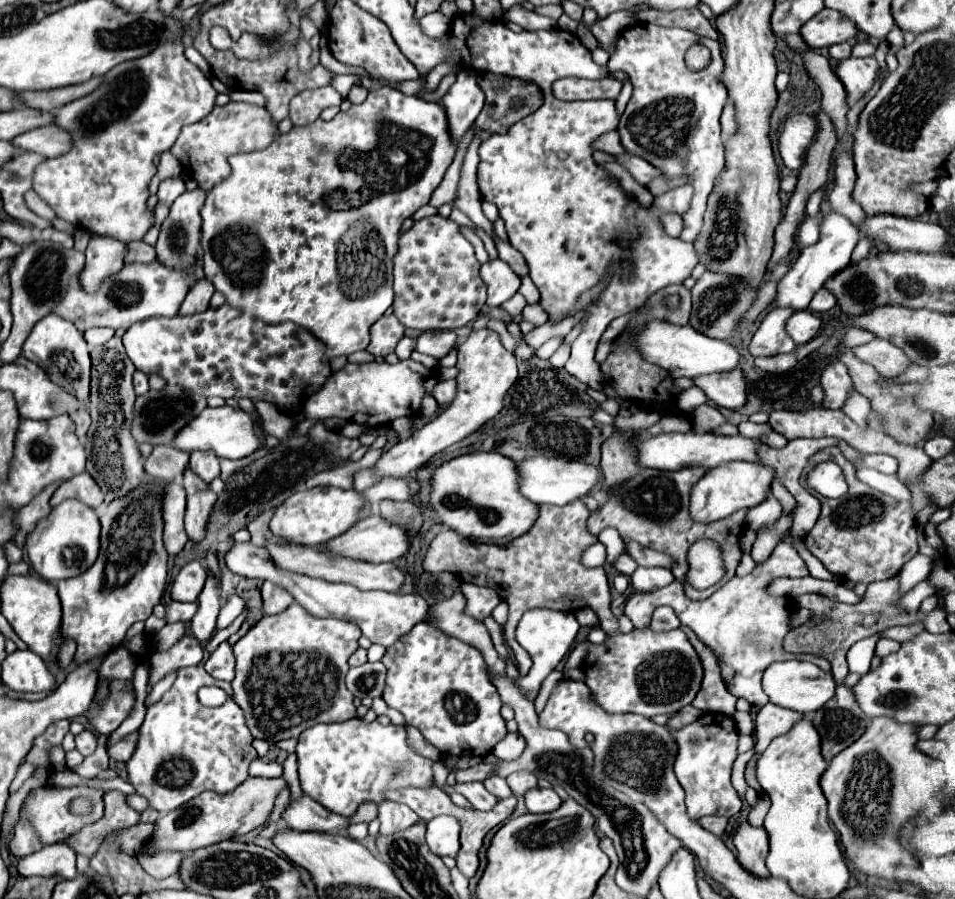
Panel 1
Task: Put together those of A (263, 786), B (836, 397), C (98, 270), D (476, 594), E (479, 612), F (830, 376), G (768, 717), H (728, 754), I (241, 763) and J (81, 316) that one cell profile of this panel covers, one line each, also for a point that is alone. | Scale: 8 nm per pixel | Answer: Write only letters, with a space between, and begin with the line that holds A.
A
B F
C
D E
G
H
I
J

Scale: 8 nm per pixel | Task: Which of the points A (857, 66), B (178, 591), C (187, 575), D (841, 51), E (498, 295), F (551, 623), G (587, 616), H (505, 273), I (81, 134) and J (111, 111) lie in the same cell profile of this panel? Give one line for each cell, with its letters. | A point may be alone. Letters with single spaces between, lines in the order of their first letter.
A
B C
D
E H
F
G
I J

